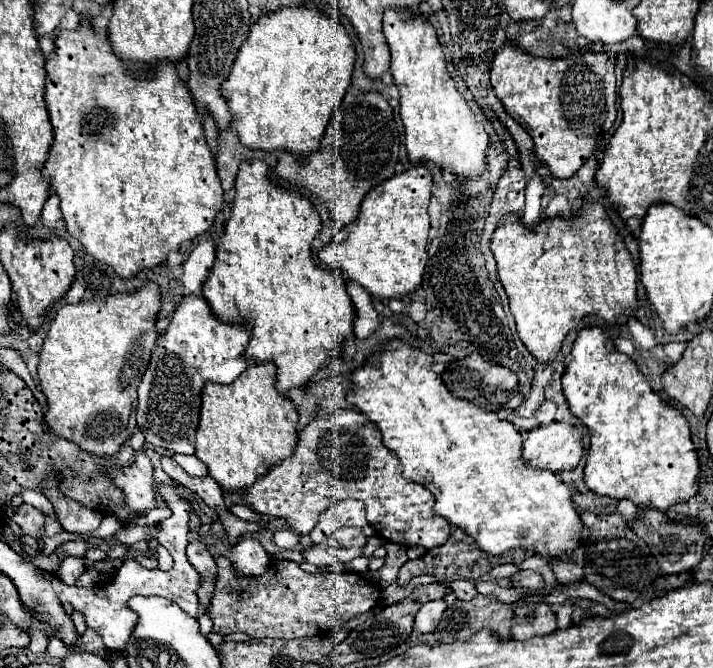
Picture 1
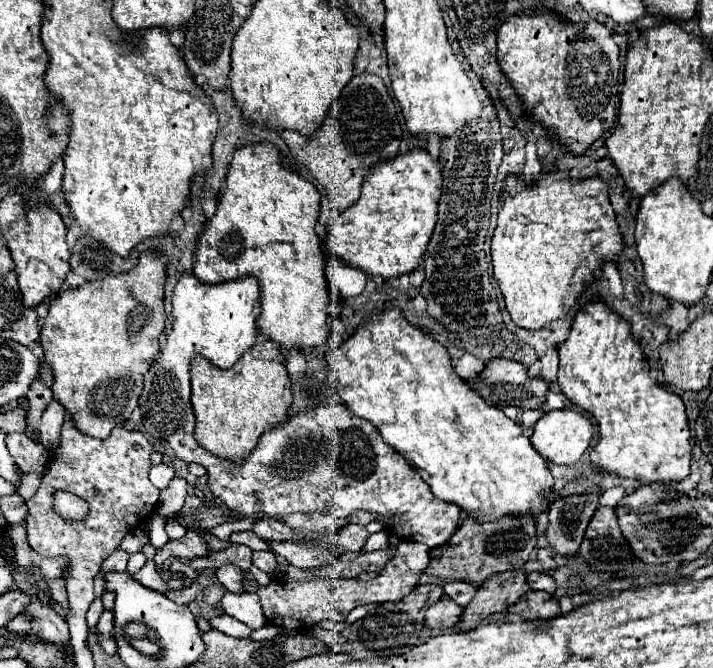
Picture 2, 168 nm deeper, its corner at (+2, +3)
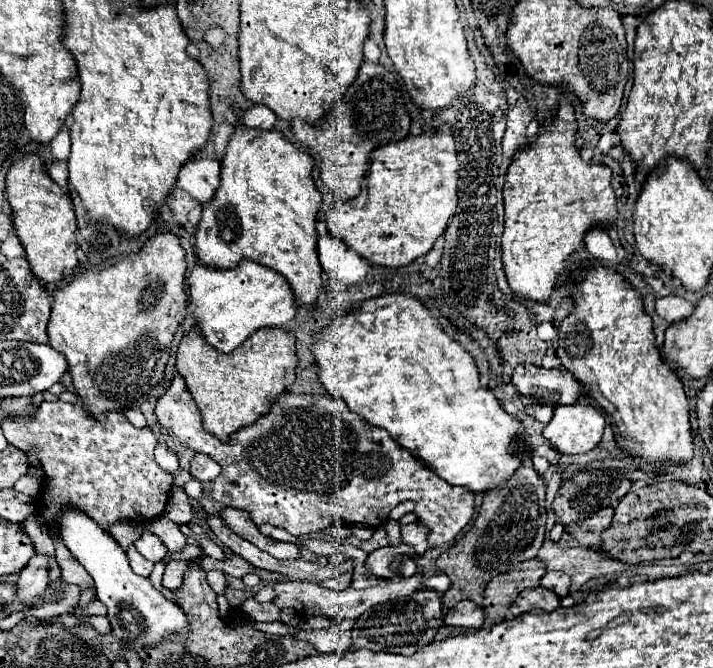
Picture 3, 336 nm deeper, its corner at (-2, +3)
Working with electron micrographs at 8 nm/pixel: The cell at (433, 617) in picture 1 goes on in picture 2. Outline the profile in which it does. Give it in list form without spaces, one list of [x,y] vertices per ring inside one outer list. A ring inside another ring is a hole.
[[[439,599],[425,611],[425,625],[431,629],[449,629],[457,623],[461,611],[463,607],[459,607],[453,599]]]

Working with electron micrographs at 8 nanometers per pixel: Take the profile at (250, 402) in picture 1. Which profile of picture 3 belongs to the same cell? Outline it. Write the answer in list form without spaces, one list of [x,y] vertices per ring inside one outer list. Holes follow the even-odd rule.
[[[193,325],[185,331],[177,351],[177,371],[199,405],[203,427],[221,441],[229,439],[239,427],[255,423],[259,415],[265,415],[275,397],[295,381],[295,367],[295,335],[279,327],[261,327],[233,353],[221,353]]]

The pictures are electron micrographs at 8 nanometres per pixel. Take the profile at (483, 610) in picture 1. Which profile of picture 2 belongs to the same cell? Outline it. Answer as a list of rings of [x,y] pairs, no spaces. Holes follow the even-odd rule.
[[[505,571],[487,579],[476,591],[457,623],[459,631],[469,631],[481,623],[483,617],[505,611],[515,605],[521,595],[529,591],[523,571]]]

